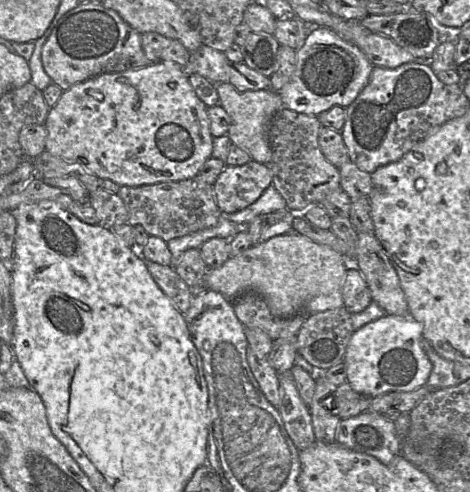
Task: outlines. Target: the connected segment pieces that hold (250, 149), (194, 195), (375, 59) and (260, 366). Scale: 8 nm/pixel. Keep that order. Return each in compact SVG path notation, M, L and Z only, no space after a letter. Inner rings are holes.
M230 82L213 84L219 96L219 105L223 107L229 116L227 135L231 143L247 152L251 159L268 165L272 157L268 126L273 115L283 108L280 95L272 89L240 91Z
M199 175L174 182L121 186L117 195L127 208L129 224L141 226L149 236L161 238L166 244L172 239L215 226L222 215L214 199L213 185Z
M360 21L352 25L352 43L364 52L373 66L396 68L417 60L389 37L371 32Z
M249 347L248 362L254 377L267 400L276 408L281 406L281 375L271 366L268 358L257 357Z

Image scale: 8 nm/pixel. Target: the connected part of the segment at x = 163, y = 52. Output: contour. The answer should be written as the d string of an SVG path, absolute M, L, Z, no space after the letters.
M156 32L141 33L141 46L151 62L172 62L186 69L190 52L176 39Z

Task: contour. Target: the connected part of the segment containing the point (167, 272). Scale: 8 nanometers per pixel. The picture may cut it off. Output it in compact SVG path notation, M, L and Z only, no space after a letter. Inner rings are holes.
M145 259L143 261L155 283L168 297L173 306L179 312L186 313L190 308L193 295L191 289L176 273L176 262L174 261L172 266L162 266Z

